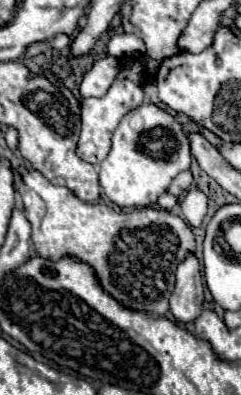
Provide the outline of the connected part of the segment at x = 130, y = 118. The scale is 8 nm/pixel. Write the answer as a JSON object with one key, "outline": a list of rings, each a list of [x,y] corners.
{"outline":[[[141,104],[121,118],[111,152],[99,166],[99,182],[107,198],[119,208],[143,208],[155,204],[171,180],[191,168],[191,162],[187,130],[179,120],[155,104]]]}

